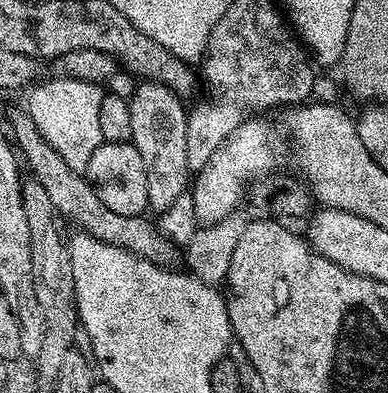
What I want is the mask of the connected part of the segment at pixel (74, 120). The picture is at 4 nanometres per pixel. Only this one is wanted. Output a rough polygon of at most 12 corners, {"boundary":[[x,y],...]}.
{"boundary":[[51,76],[26,91],[27,115],[69,164],[86,171],[104,141],[104,91]]}

